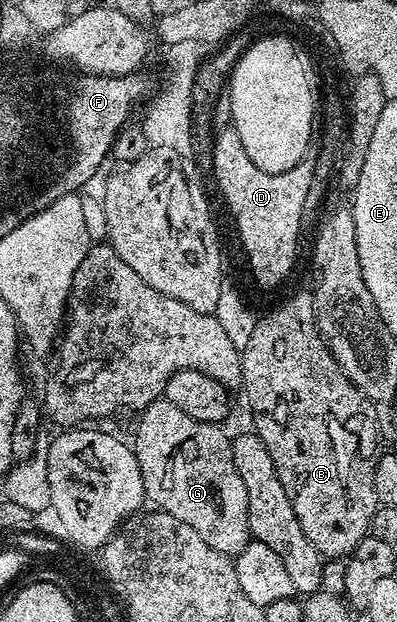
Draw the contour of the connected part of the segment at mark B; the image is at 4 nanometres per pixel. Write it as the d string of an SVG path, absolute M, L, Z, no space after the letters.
M311 295L296 296L285 304L277 306L273 312L268 312L259 317L254 326L253 334L240 354L240 383L242 393L248 399L252 407L252 420L256 435L266 442L266 450L276 467L278 482L282 482L282 490L286 490L286 498L290 498L290 506L294 506L294 514L302 526L302 534L310 538L310 542L325 558L347 558L351 556L356 547L363 542L364 537L369 535L372 520L376 517L376 495L374 494L374 470L378 459L376 452L376 420L368 413L369 405L363 394L355 388L346 378L346 374L338 366L338 362L330 354L330 350L324 344L320 331L316 328L316 307L312 304Z

